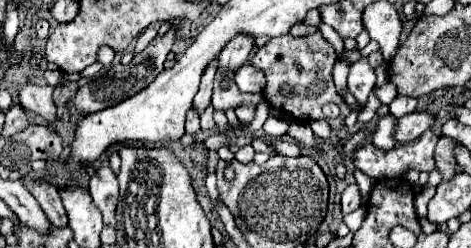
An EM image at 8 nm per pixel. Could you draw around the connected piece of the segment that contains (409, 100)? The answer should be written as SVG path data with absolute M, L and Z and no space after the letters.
M397 95L389 105L389 112L396 118L412 113L417 108L417 99L409 96Z

